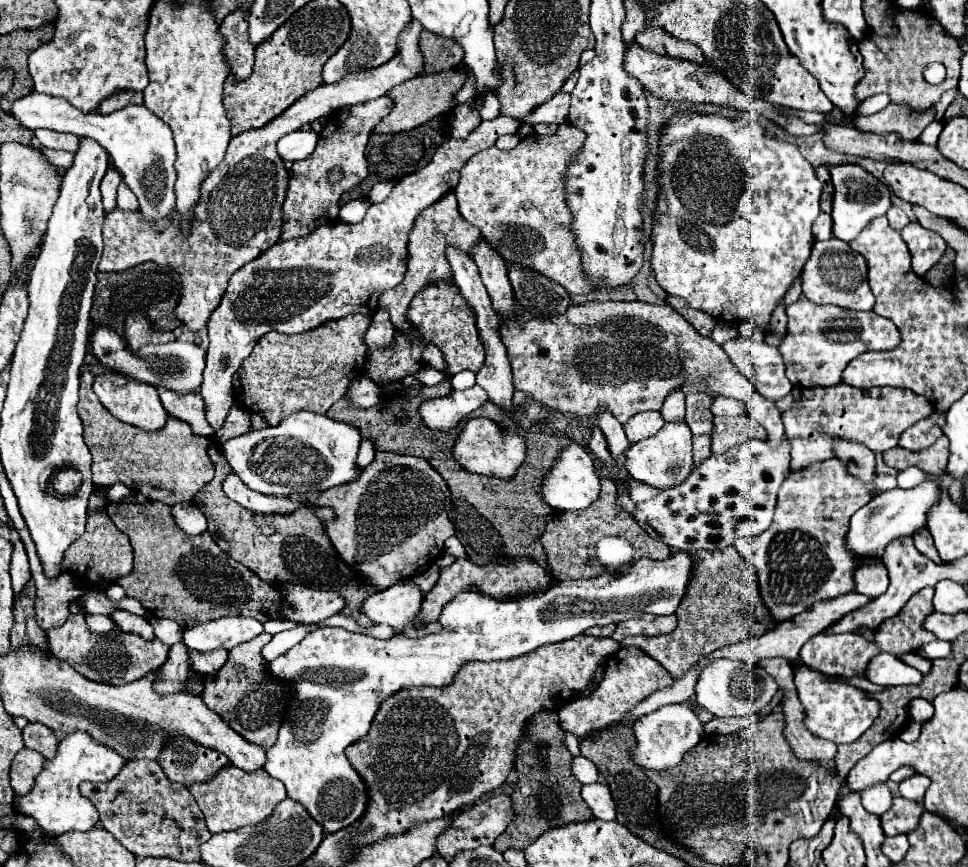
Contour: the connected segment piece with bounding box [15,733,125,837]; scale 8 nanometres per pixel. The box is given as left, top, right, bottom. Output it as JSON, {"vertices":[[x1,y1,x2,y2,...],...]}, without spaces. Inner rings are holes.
{"vertices":[[71,733,67,735,57,749,57,755,51,761,45,761,45,769,37,777,37,783,29,795,15,797,15,807,19,813,31,815,41,829,59,837,69,831,87,831,91,829,99,815,93,813,93,805,81,797,79,783,81,781,109,781,115,773,125,765,125,759,115,751,99,745,87,733]]}

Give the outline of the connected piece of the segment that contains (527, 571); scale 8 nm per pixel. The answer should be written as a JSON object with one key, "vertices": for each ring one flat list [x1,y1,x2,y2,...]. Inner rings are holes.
{"vertices":[[459,559,453,565,439,569,441,577,433,591,429,591,423,599,423,621,435,621,439,619,439,613,443,605,459,591,479,591,491,597,513,597,517,593,531,593,539,589,547,589,551,585,551,577,547,577,545,569,535,565,535,561,511,561,505,565,473,565,469,559]]}

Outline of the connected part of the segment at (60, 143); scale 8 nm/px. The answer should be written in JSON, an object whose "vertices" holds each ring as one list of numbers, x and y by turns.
{"vertices":[[37,129,35,137,39,139,39,143,43,147,51,147,51,149,63,149,63,151,71,151,75,153,79,137,77,135,69,135,69,133,57,133,57,131,47,131,47,129]]}

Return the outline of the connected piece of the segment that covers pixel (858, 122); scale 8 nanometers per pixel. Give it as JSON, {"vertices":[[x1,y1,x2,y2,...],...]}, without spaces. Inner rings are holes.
{"vertices":[[887,105,883,111,870,116,857,116,851,125,867,133,901,133,903,139,917,139,921,131,933,121,933,111,911,113,905,105]]}

